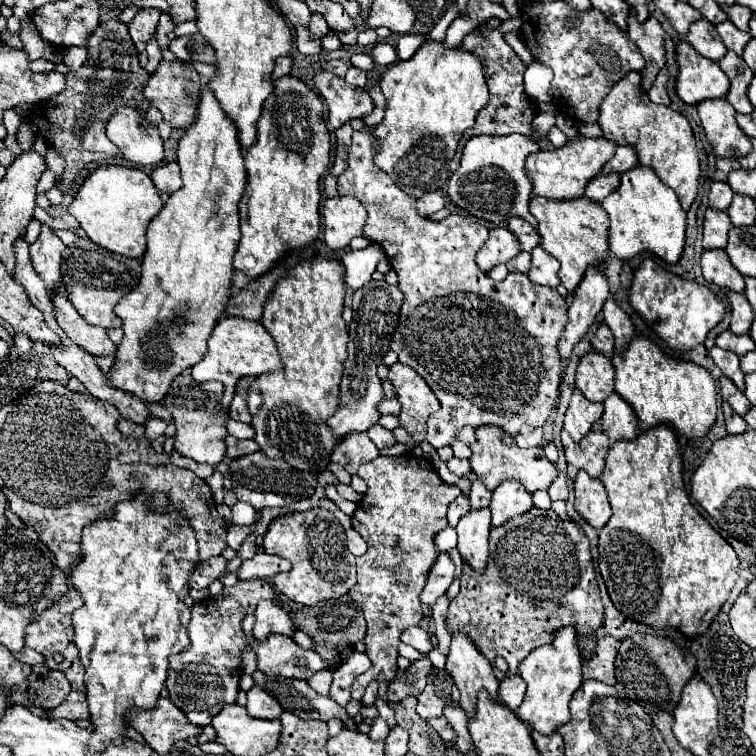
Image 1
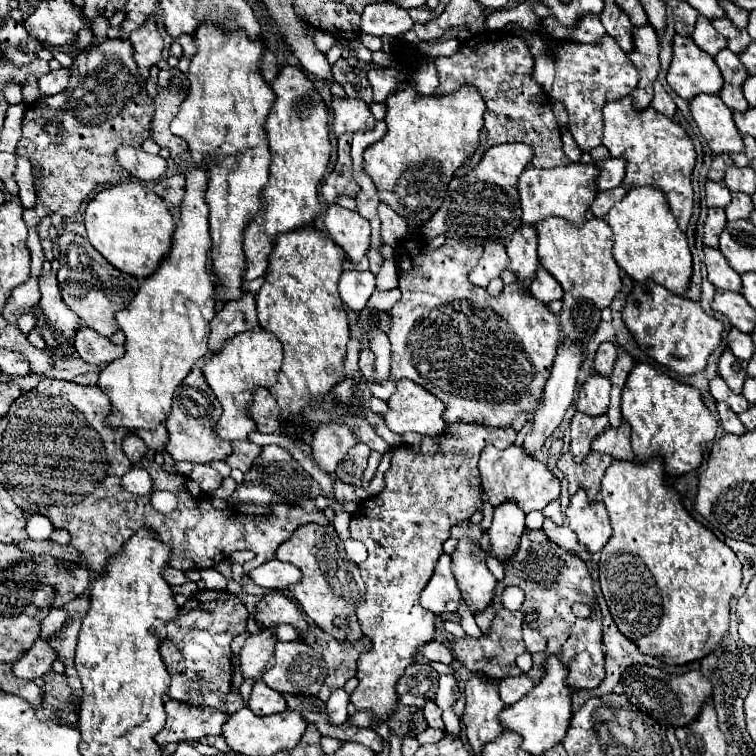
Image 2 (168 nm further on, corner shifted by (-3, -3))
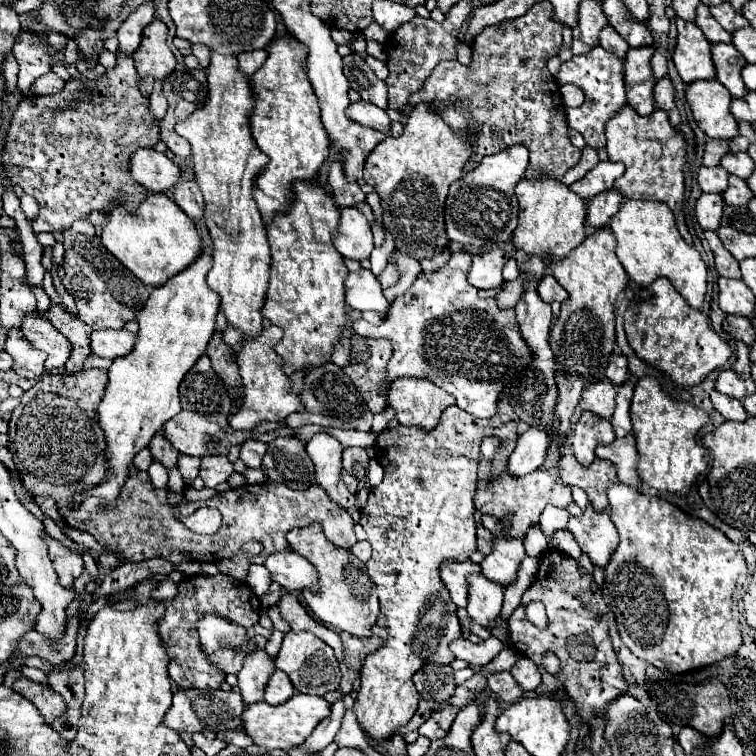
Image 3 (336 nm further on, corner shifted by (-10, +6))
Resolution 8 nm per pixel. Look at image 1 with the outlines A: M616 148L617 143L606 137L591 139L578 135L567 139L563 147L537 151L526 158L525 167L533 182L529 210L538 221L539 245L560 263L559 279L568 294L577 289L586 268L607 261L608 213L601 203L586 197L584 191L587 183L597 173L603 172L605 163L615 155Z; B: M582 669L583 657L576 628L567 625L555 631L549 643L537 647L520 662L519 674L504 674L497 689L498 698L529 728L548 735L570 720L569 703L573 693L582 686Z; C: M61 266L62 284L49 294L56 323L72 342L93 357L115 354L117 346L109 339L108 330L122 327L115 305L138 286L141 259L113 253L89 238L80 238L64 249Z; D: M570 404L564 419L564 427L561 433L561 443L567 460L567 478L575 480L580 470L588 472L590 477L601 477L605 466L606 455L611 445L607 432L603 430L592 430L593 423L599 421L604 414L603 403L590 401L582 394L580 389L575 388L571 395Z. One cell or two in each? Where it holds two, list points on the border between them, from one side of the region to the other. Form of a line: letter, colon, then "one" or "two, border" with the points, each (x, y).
A: two, border (583, 194), (566, 199), (553, 199), (538, 194), (533, 195)
B: two, border (519, 673), (526, 688), (523, 699), (515, 712)
C: two, border (62, 282), (64, 290), (75, 310), (88, 322), (103, 326), (107, 330)
D: two, border (563, 429), (575, 441), (578, 441), (591, 430)

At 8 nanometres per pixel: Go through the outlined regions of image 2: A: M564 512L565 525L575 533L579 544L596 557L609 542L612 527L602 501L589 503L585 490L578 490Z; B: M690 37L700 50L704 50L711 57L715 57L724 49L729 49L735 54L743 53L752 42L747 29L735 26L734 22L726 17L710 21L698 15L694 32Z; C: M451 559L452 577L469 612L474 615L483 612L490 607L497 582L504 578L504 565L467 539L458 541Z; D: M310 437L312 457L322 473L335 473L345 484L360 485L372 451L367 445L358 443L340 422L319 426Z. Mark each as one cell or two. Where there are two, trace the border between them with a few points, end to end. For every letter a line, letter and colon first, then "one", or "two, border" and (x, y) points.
A: one
B: two, border (711, 21), (710, 24), (725, 39), (726, 48)
C: two, border (485, 554), (483, 556), (484, 562), (488, 570), (498, 580)
D: two, border (357, 443), (338, 462), (334, 470), (335, 472)

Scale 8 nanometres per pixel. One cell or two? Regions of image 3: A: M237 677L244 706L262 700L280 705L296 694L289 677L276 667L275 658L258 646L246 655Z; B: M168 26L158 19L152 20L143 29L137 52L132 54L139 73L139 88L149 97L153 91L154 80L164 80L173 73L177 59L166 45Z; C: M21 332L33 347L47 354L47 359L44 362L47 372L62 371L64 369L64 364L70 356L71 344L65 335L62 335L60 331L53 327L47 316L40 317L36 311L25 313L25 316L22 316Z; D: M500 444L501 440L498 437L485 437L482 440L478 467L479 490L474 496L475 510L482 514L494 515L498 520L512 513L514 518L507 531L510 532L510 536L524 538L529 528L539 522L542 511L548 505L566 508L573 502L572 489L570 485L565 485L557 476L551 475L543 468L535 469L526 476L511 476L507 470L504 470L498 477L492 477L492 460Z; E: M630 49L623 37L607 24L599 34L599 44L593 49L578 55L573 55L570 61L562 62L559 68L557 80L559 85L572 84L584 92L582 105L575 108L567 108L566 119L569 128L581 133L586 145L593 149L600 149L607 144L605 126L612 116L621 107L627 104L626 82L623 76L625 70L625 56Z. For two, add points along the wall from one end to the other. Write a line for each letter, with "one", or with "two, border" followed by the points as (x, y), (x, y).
A: two, border (277, 668), (269, 676), (265, 684), (263, 699)
B: one
C: one
D: one
E: two, border (599, 43), (603, 48), (608, 48), (624, 58)

